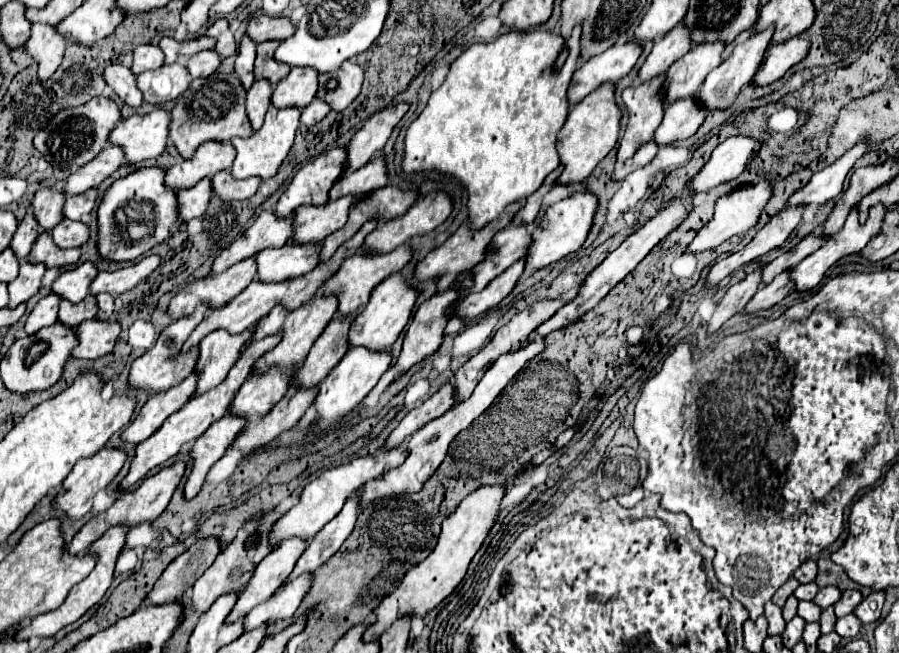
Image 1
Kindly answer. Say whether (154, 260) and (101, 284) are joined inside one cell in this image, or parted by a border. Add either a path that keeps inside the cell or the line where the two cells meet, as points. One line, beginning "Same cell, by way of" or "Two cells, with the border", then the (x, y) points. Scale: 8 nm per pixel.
Same cell, by way of (119, 275)

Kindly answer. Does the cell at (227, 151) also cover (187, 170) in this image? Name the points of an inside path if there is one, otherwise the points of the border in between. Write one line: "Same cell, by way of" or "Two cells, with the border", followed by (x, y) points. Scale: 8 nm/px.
Same cell, by way of (205, 163)

